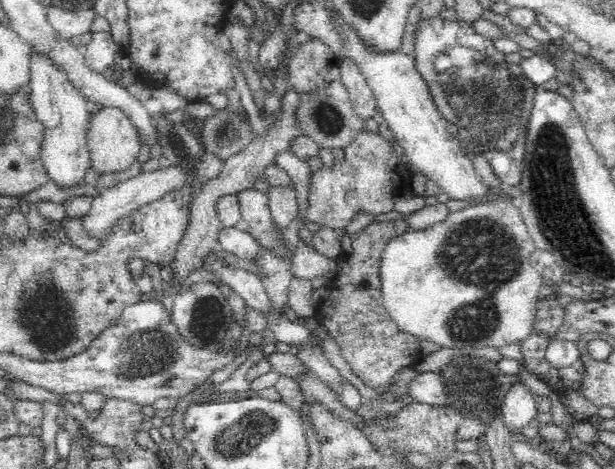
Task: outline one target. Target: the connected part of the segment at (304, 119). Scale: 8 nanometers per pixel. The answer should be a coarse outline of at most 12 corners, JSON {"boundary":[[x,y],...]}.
{"boundary":[[341,83],[300,95],[298,122],[322,147],[346,149],[368,123]]}

